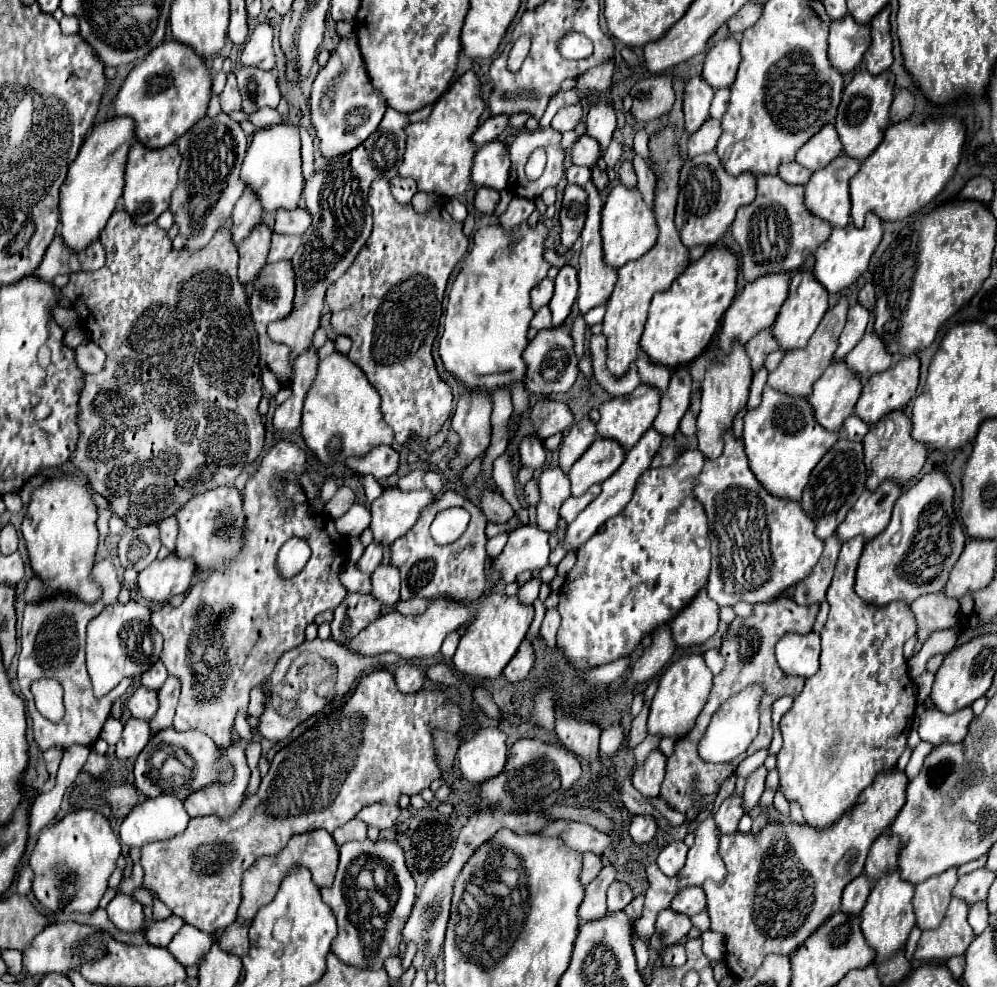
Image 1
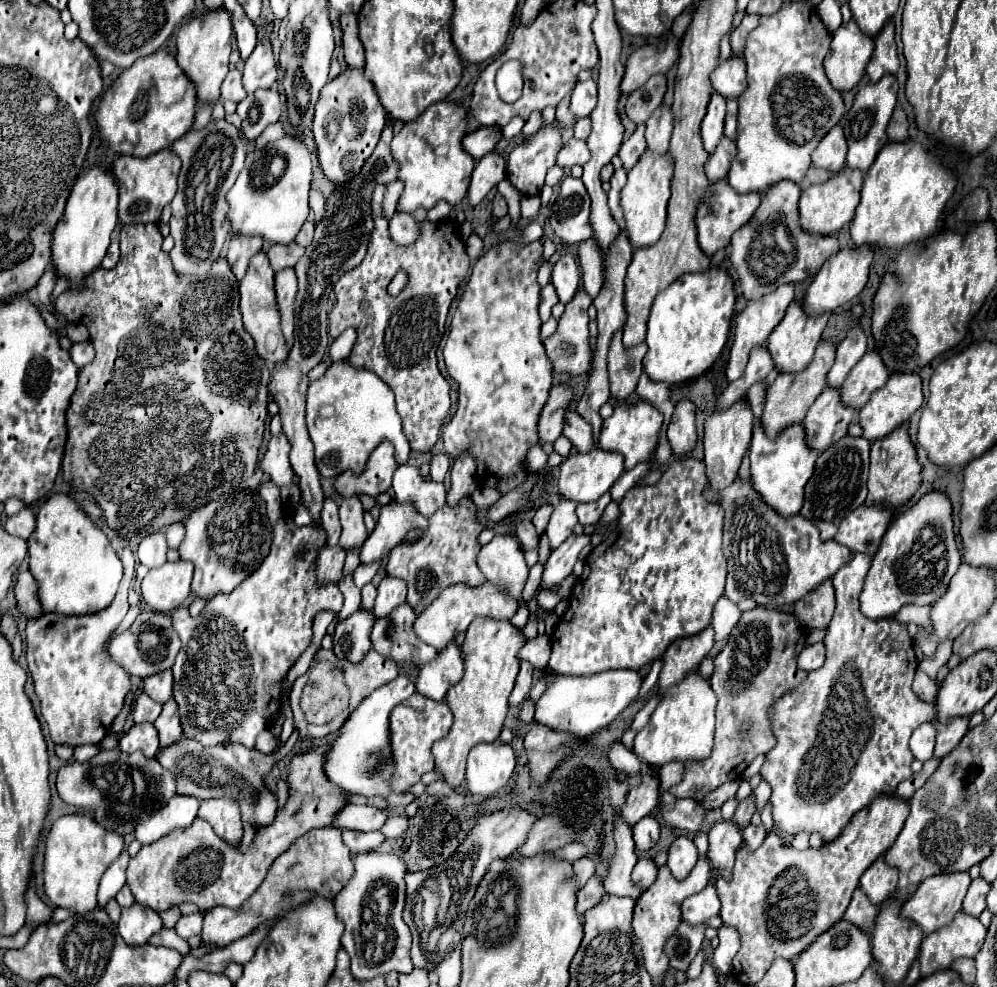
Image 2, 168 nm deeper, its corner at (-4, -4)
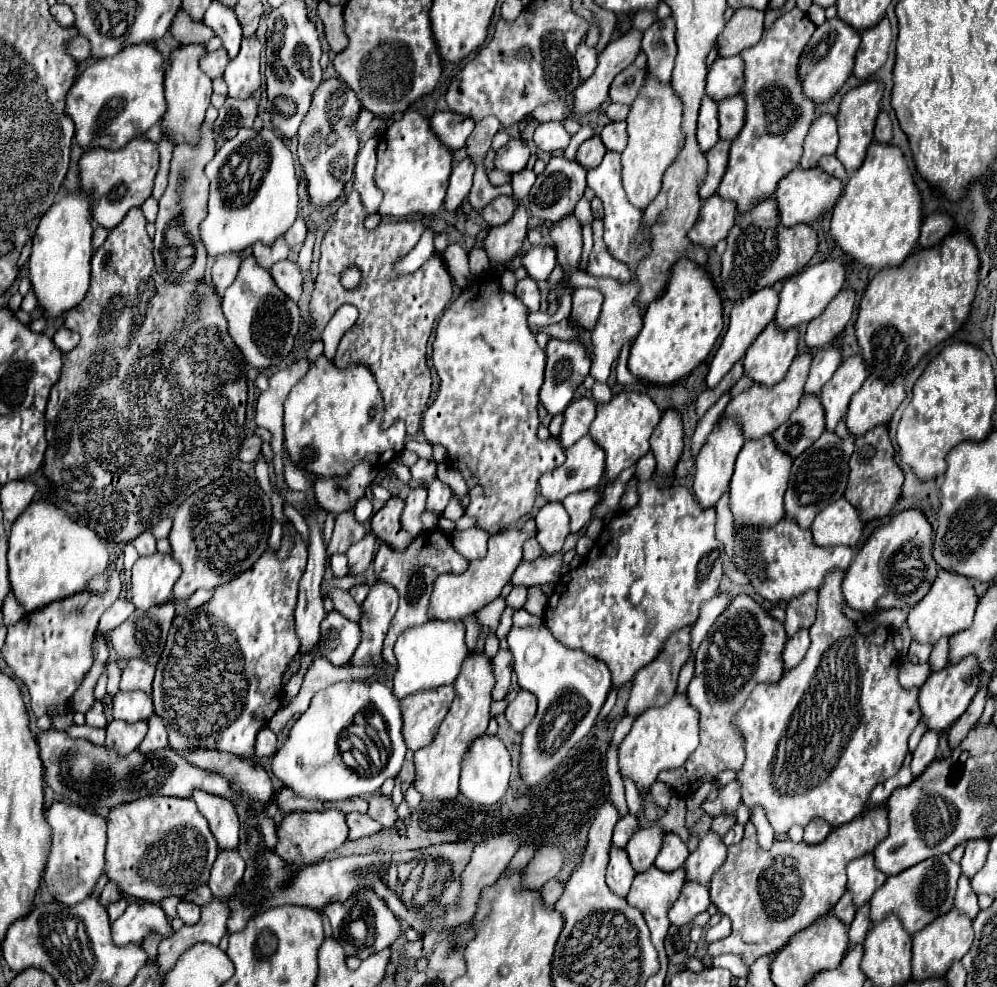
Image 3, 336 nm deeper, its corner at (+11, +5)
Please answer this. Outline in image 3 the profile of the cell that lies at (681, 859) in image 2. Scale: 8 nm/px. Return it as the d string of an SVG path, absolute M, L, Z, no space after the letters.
M667 832L665 840L663 840L663 846L661 846L661 852L659 852L657 860L655 860L655 866L659 870L673 872L673 870L677 870L677 868L681 868L685 864L687 856L689 856L689 850L687 850L685 842L677 834Z

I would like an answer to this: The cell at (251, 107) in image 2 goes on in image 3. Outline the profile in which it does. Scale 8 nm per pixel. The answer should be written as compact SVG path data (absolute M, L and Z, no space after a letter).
M227 98L225 104L219 108L219 116L215 120L217 130L225 136L225 138L233 138L239 128L251 128L255 118L259 112L259 104L257 100L251 98Z

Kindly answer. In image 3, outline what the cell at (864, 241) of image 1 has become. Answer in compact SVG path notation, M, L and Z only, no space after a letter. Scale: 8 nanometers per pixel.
M827 258L817 264L807 266L801 274L785 280L785 284L779 292L779 308L777 308L777 316L775 316L777 326L779 328L797 328L797 326L817 318L825 310L825 306L843 288L845 272L847 272L847 266L845 266L843 258Z

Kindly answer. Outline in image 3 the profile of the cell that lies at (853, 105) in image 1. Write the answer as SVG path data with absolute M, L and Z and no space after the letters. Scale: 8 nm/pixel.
M867 80L863 84L859 84L857 88L849 90L839 104L839 112L835 116L837 128L839 128L839 148L837 148L835 156L837 156L837 160L841 160L841 164L845 166L847 172L853 172L863 164L865 150L873 142L873 126L875 126L875 118L879 114L883 90L885 90L885 84L881 80Z

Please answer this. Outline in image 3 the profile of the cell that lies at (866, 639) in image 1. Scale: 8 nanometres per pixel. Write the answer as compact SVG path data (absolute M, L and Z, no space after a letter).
M827 572L825 580L821 584L821 592L819 592L819 608L817 608L817 620L811 626L811 646L805 654L805 658L791 670L787 670L781 680L777 680L777 684L759 684L757 688L753 688L753 692L749 694L745 706L739 710L739 714L735 716L735 724L741 728L743 732L743 740L745 740L745 764L743 768L737 772L737 780L741 782L741 800L751 808L751 806L763 806L767 812L767 820L773 826L775 834L783 834L787 832L793 824L799 826L807 826L813 818L821 818L825 820L829 826L837 828L841 824L851 822L853 818L857 818L863 810L865 804L871 796L871 790L885 782L887 778L895 776L899 772L899 768L903 766L903 758L907 754L907 740L913 732L913 728L917 726L921 712L919 712L919 688L903 688L897 680L897 670L899 670L899 652L893 644L893 632L887 630L885 626L877 626L871 634L863 634L857 624L853 620L849 620L843 612L845 606L845 598L841 592L841 582L845 578L845 572Z

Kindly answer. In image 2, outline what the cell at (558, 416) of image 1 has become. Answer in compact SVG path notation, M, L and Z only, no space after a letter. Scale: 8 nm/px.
M568 411L566 413L566 425L562 431L580 453L588 453L596 447L594 443L594 435L592 435L592 425L580 417L576 411Z

